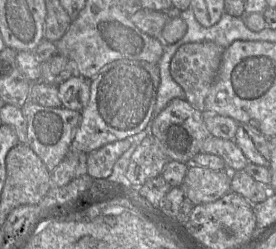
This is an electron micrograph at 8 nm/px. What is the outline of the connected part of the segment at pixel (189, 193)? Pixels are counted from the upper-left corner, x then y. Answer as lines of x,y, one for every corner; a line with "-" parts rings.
189,164
186,176
181,184
184,195
194,205
218,200
227,194
231,186
231,172
212,170

